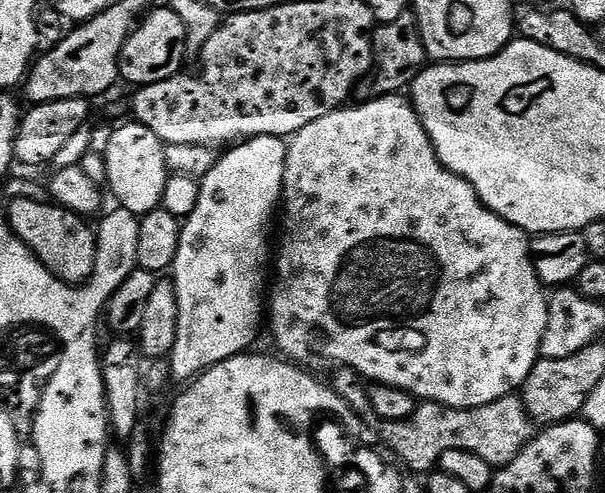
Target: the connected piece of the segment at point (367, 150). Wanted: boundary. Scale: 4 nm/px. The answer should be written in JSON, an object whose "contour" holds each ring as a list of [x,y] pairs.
{"contour":[[[405,94],[385,95],[379,99],[367,99],[359,102],[359,107],[343,105],[338,110],[320,117],[320,121],[312,121],[312,125],[304,125],[294,135],[289,136],[286,149],[286,164],[284,165],[284,185],[282,186],[282,202],[280,204],[280,223],[282,219],[282,240],[276,243],[276,262],[272,267],[272,286],[268,291],[268,331],[274,334],[274,339],[278,342],[278,347],[283,356],[290,361],[302,361],[298,359],[310,359],[315,355],[318,359],[323,359],[326,363],[334,363],[338,367],[351,367],[356,369],[363,380],[371,384],[383,383],[392,385],[396,389],[404,389],[409,395],[414,396],[419,401],[429,401],[432,403],[442,403],[445,407],[459,407],[460,409],[472,409],[480,405],[488,405],[492,401],[500,401],[500,397],[515,394],[532,373],[542,354],[542,342],[544,341],[544,329],[548,329],[548,291],[543,283],[538,279],[538,274],[534,268],[534,262],[530,259],[530,239],[526,232],[520,230],[516,225],[501,219],[496,213],[488,210],[480,201],[476,189],[464,177],[452,173],[444,164],[438,160],[436,149],[416,113],[413,103]]]}

